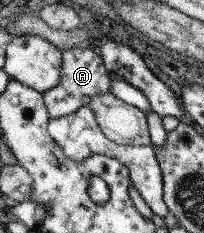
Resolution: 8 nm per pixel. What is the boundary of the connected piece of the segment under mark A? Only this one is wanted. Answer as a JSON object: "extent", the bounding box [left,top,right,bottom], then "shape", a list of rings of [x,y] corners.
{"extent":[43,44,111,119],"shape":[[[94,44],[73,47],[62,52],[61,83],[43,94],[50,119],[67,117],[80,107],[87,107],[91,97],[111,91],[111,79],[103,65],[103,59]]]}

